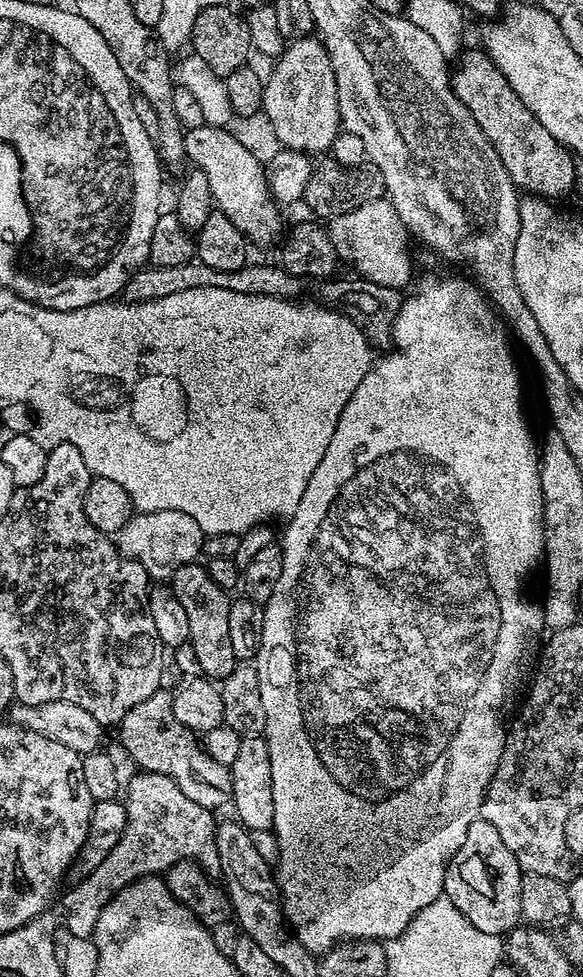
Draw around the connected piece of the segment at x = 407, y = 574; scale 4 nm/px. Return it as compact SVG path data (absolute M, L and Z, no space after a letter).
M432 276L422 281L416 293L409 295L398 310L392 335L394 351L373 363L362 382L358 382L350 402L346 402L334 438L330 438L322 462L310 474L298 510L287 521L288 529L282 539L282 574L269 600L262 605L262 642L254 667L260 677L265 711L262 735L270 754L274 798L271 831L276 833L280 851L280 859L274 864L275 880L291 935L313 954L331 952L341 942L393 940L408 929L419 912L442 895L448 864L458 846L462 846L470 822L478 819L484 795L504 753L504 711L508 699L515 694L524 675L525 680L529 675L542 644L540 631L546 628L541 601L532 597L528 585L532 571L541 567L544 554L538 440L532 437L524 413L524 388L512 353L513 341L488 297L468 280L456 276L439 280Z

